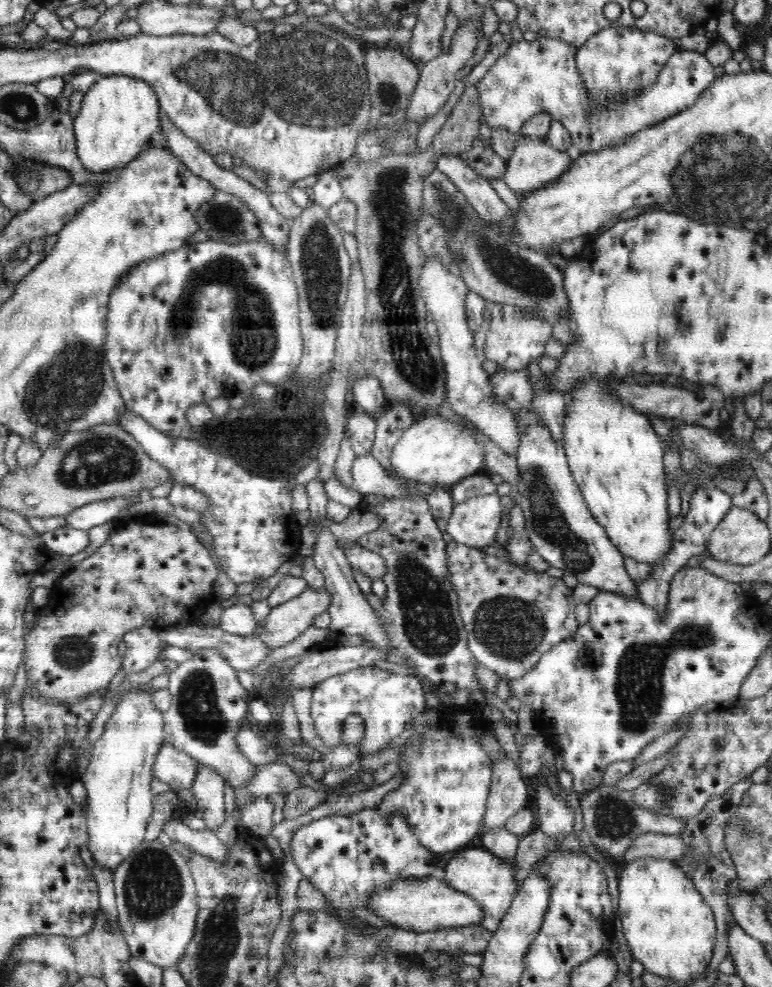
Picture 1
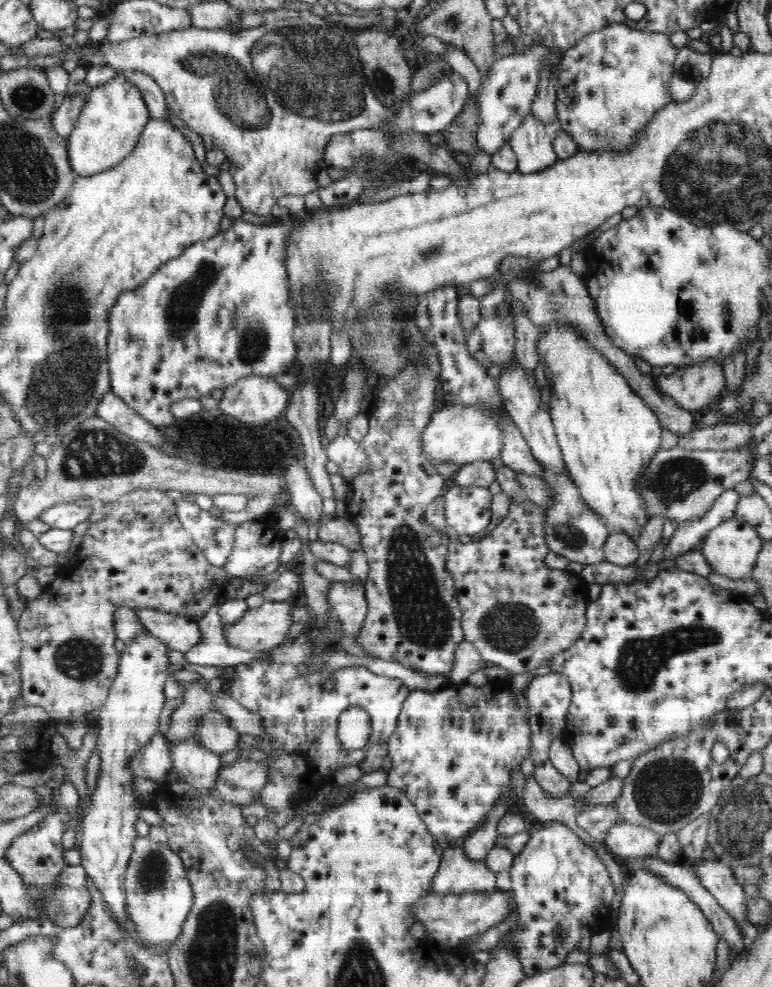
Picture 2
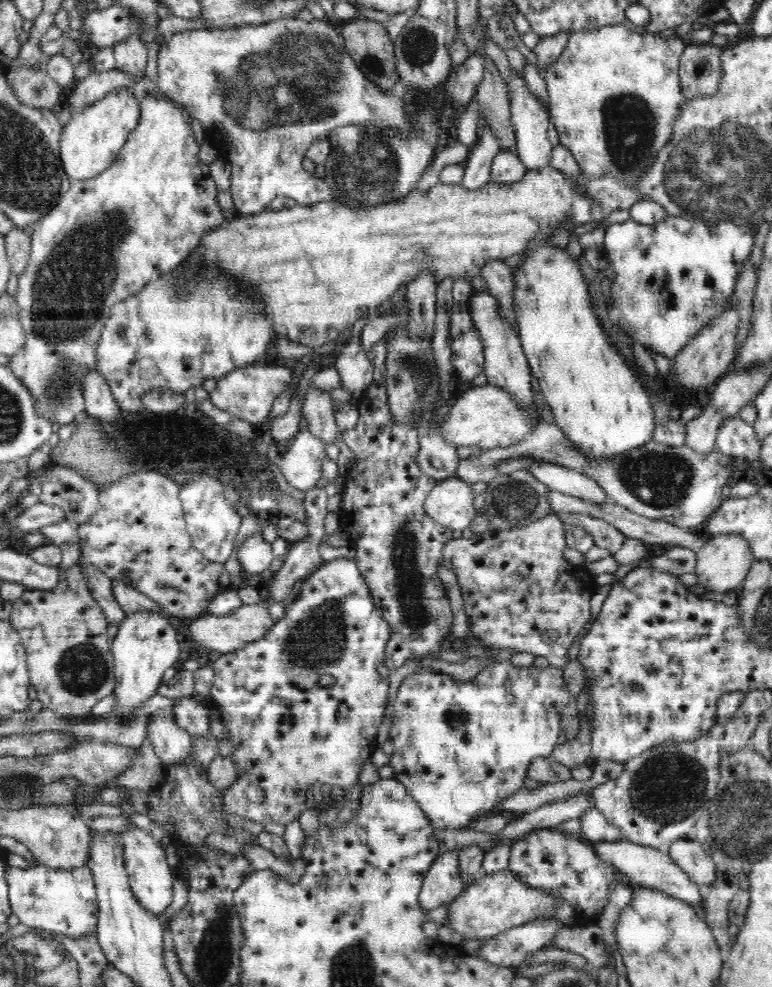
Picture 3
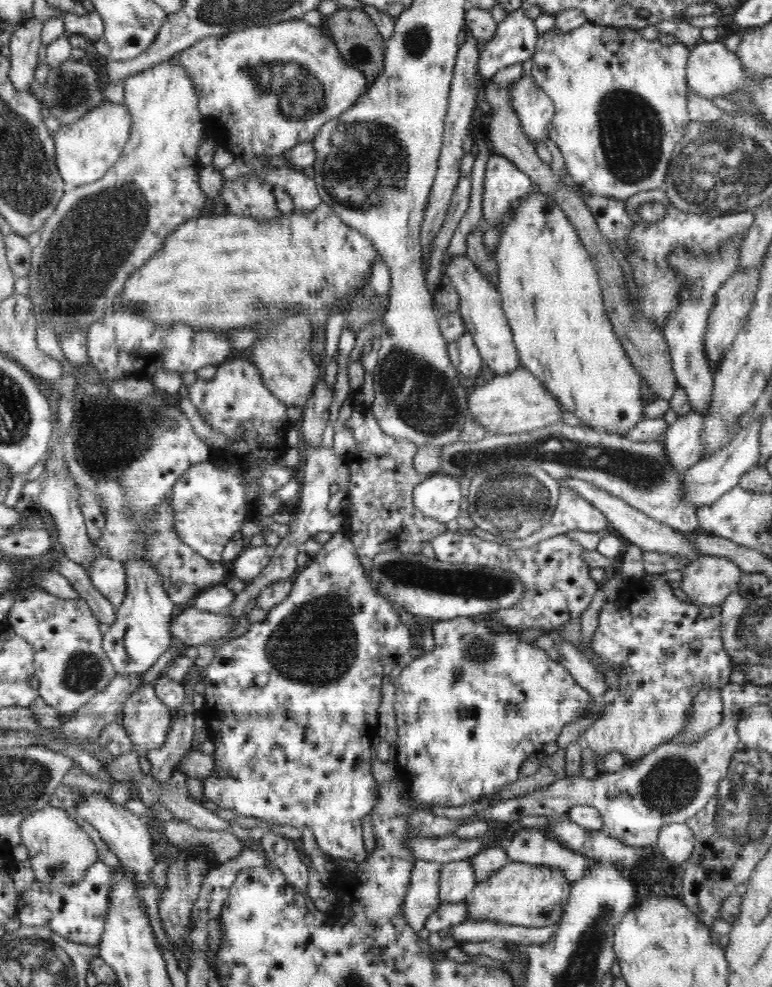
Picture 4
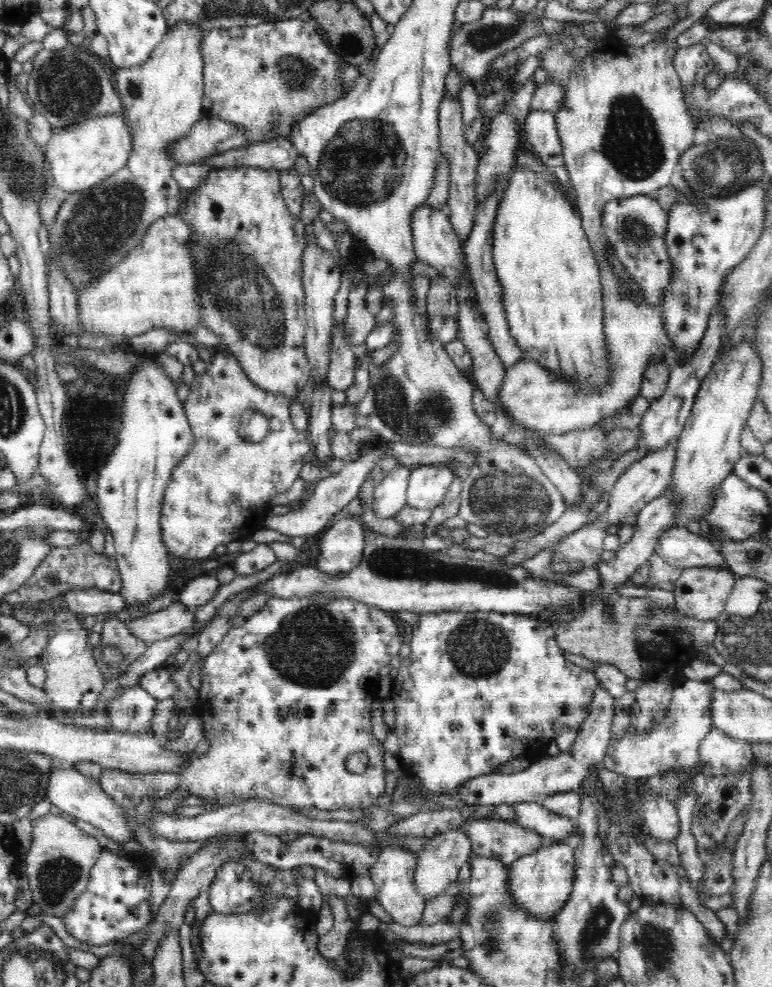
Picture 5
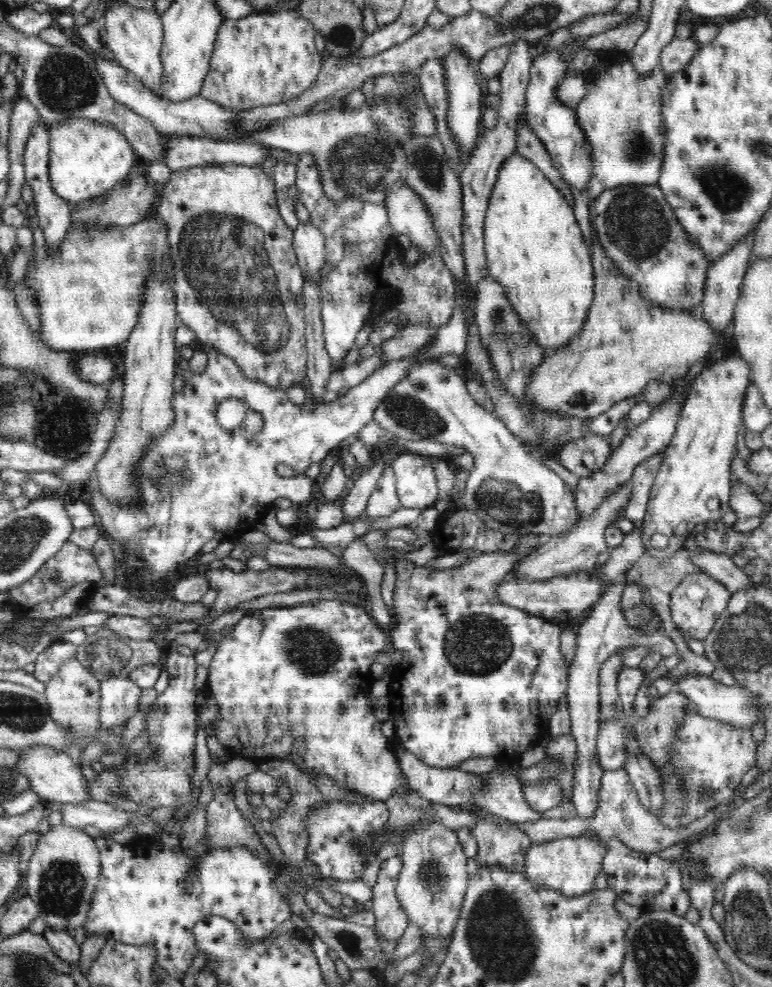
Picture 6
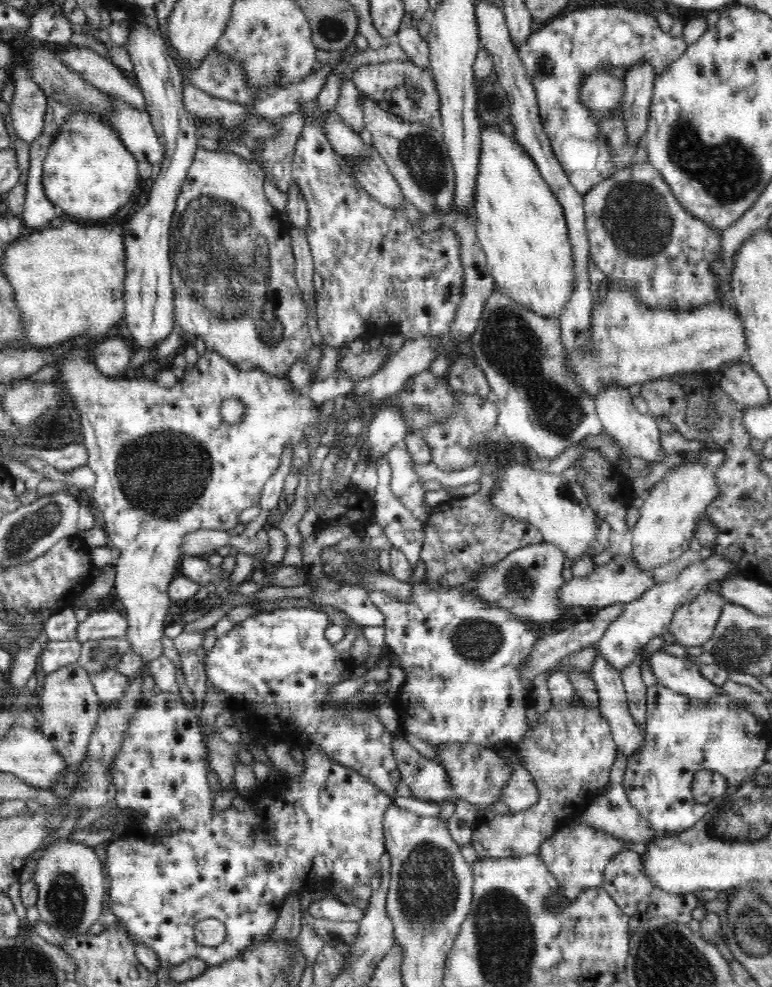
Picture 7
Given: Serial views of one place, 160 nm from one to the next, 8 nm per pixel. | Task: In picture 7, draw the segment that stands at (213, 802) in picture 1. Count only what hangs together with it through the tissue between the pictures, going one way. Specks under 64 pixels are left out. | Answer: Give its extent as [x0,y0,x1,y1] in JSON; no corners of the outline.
[89,668,128,709]

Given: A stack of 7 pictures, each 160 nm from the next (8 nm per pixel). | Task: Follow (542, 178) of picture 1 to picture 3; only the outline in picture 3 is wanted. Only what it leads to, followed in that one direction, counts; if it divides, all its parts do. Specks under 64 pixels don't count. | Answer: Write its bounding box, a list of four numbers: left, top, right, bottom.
[483,37,555,170]

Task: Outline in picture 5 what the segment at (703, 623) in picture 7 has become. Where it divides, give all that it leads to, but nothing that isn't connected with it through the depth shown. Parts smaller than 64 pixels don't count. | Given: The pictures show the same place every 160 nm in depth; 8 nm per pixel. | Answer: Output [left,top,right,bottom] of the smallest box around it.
[674,566,737,620]

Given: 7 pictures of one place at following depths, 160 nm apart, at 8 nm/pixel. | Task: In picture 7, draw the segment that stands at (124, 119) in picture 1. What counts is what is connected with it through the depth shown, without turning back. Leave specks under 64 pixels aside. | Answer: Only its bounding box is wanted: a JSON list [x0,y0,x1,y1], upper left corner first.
[43,112,140,221]

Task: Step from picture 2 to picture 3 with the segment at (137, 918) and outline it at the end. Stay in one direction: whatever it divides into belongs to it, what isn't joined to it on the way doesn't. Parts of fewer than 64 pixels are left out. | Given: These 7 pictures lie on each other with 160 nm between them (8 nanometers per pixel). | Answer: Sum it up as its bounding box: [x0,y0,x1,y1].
[119,827,174,920]

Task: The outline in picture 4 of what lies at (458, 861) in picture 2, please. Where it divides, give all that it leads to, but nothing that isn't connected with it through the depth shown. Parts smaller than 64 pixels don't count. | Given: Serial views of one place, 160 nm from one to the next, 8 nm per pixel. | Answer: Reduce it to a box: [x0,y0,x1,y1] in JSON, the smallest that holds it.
[404,860,442,933]

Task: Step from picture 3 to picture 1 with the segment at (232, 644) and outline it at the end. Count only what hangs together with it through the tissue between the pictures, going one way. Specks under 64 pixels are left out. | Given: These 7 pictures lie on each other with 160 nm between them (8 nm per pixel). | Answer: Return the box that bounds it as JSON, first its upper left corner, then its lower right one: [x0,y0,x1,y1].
[251,588,331,648]

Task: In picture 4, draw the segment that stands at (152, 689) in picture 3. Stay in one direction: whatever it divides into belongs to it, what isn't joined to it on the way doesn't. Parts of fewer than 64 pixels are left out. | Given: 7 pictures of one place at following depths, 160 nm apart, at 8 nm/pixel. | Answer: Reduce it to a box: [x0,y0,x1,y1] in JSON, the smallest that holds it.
[102,557,174,675]

